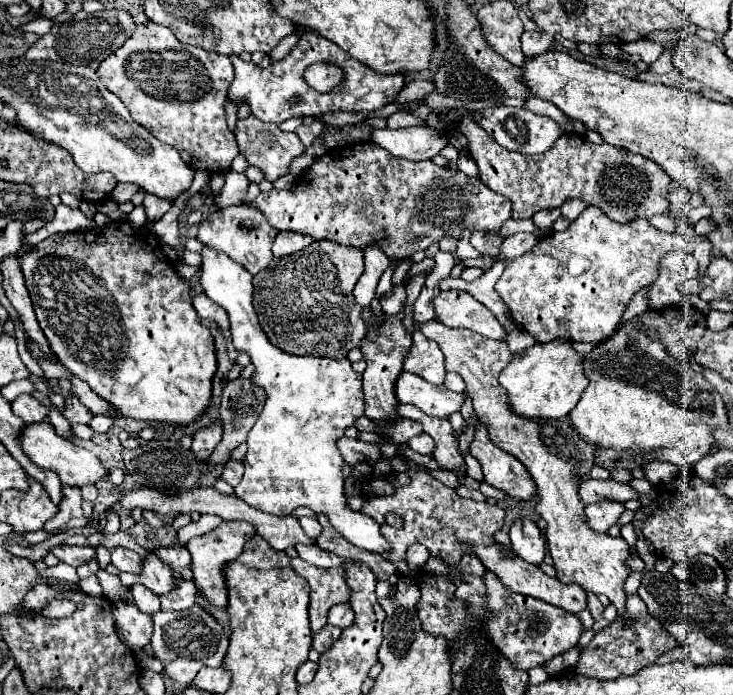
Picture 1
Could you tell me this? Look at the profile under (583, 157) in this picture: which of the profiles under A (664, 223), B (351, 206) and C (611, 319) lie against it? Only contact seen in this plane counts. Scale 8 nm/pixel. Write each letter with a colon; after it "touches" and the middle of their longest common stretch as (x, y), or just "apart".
A: touches (656, 214)
B: touches (497, 194)
C: touches (612, 218)

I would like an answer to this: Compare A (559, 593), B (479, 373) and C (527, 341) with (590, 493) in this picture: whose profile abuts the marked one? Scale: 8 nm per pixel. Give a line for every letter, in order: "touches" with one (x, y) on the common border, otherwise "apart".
A: apart
B: touches (578, 496)
C: apart

